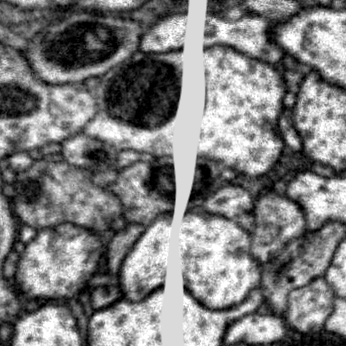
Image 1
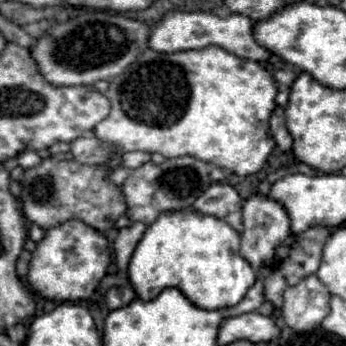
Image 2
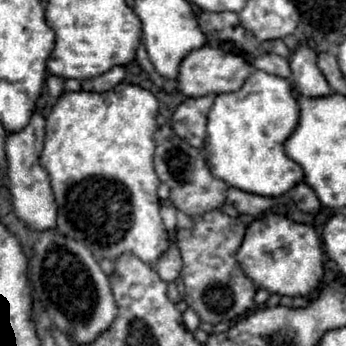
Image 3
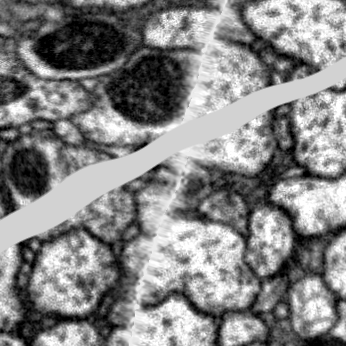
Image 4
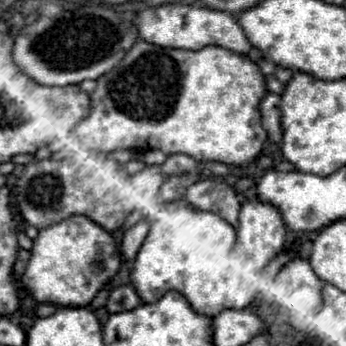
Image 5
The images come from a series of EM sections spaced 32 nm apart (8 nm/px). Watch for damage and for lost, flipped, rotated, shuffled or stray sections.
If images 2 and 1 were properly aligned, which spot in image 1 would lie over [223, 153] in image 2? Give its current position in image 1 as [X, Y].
[232, 153]

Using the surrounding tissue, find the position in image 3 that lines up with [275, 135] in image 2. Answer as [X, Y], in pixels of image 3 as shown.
[113, 82]

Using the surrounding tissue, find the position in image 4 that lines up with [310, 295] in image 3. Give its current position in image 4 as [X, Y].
[28, 295]

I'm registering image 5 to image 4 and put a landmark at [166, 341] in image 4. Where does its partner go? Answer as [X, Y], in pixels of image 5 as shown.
[164, 339]

